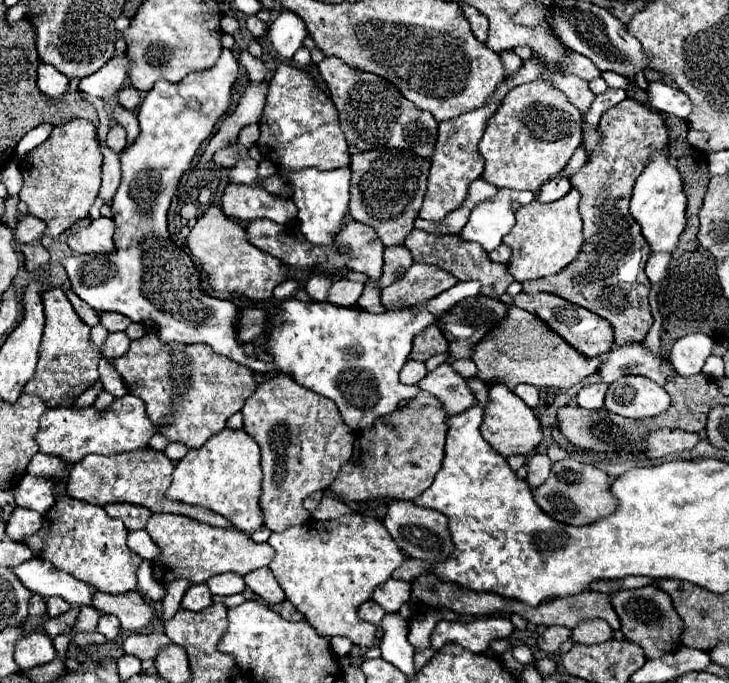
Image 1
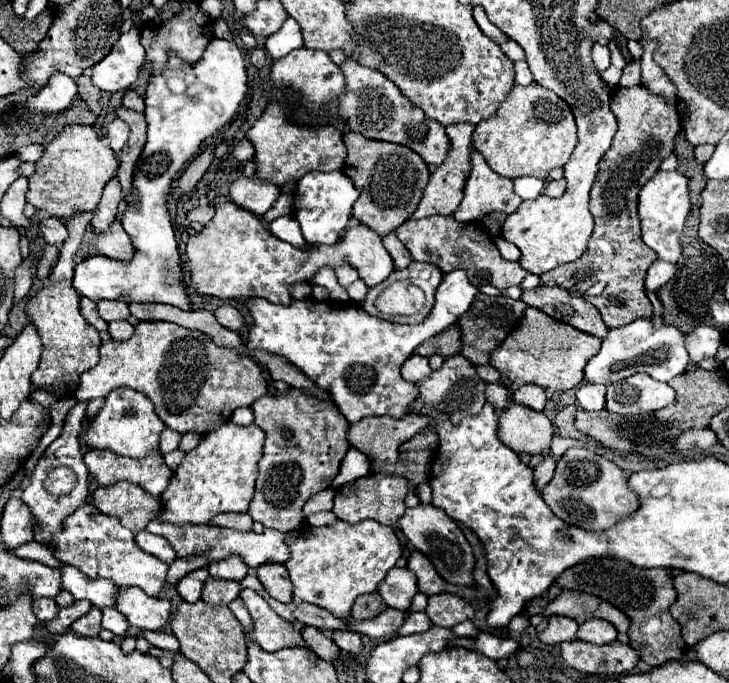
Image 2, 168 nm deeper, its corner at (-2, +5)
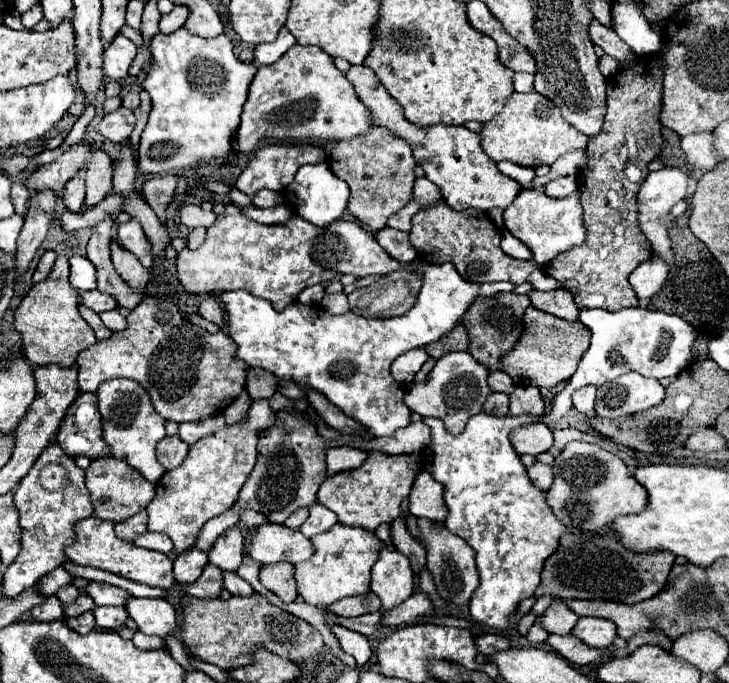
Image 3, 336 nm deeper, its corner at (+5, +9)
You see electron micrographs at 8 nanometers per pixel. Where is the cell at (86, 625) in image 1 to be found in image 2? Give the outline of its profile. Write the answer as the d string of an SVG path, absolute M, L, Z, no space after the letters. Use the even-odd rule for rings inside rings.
M91 606L91 610L71 624L71 630L79 636L97 636L101 630L101 610Z

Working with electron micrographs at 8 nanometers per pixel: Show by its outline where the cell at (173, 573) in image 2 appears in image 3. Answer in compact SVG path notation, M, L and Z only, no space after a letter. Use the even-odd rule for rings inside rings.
M278 412L280 424L268 428L264 434L260 434L258 440L258 462L248 476L244 488L240 490L240 498L236 504L226 510L224 514L208 520L196 540L196 548L200 550L210 550L216 542L216 538L236 526L240 512L250 508L256 512L262 512L266 518L272 522L276 520L282 524L294 510L302 506L312 506L316 502L316 492L320 484L324 482L326 476L326 448L334 446L338 442L326 440L316 432L316 426L310 424L310 420L302 418L302 414L288 414L288 412ZM276 514L276 518L274 518Z

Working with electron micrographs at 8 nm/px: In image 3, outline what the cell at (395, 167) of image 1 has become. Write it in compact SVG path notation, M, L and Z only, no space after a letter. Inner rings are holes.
M378 126L364 138L334 144L328 164L330 170L350 186L348 210L372 230L384 228L386 220L412 198L412 186L416 180L416 160L412 156L412 148L404 138L392 134L388 128Z

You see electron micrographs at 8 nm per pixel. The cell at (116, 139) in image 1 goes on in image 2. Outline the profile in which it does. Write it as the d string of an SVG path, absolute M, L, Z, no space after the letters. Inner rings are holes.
M115 118L109 126L107 126L107 140L109 140L109 146L111 146L111 150L113 152L121 152L121 148L125 146L125 142L127 142L127 136L129 136L129 126L123 122L123 120L119 120L119 118Z

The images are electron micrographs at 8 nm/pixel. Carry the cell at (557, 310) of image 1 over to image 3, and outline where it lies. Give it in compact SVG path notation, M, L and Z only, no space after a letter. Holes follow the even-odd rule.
M564 288L550 290L550 292L532 290L528 296L532 300L532 306L540 308L542 312L548 312L548 314L564 318L564 320L578 320L580 308L576 306L572 294L568 294Z

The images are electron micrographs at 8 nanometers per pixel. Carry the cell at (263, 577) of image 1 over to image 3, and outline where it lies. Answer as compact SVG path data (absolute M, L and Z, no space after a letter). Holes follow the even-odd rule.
M268 564L260 570L260 582L280 596L284 602L292 602L298 598L298 588L294 580L292 564Z

